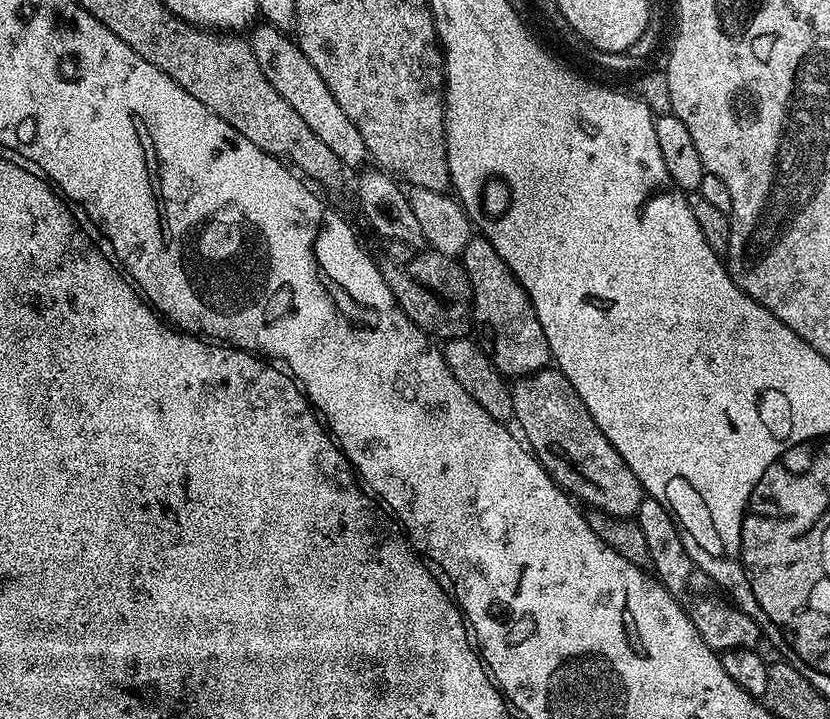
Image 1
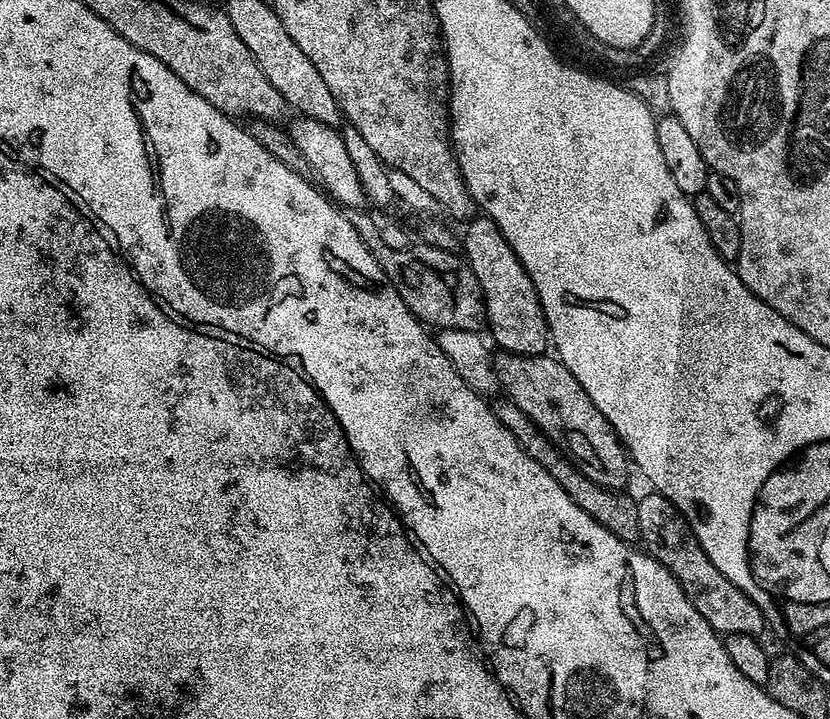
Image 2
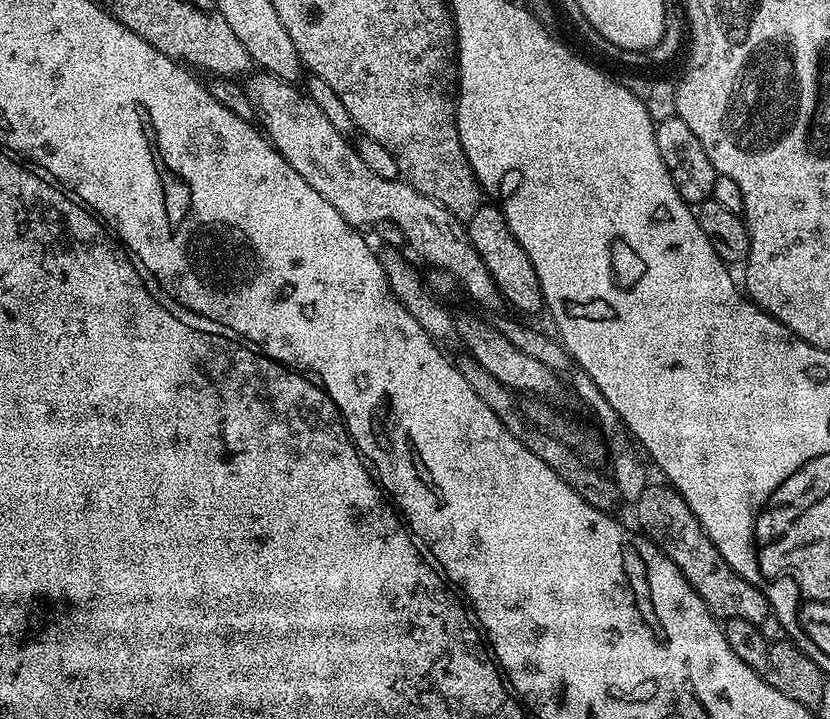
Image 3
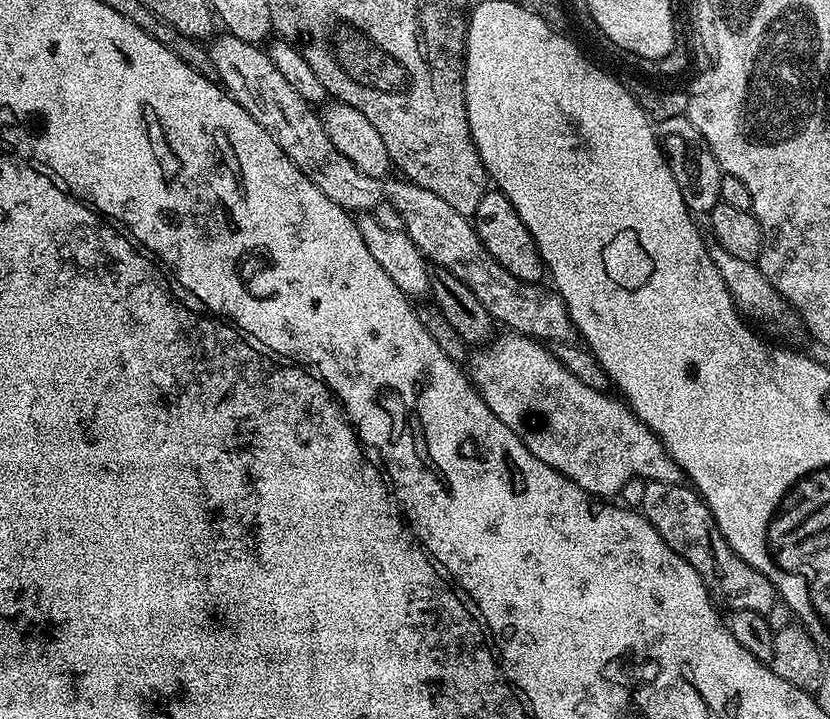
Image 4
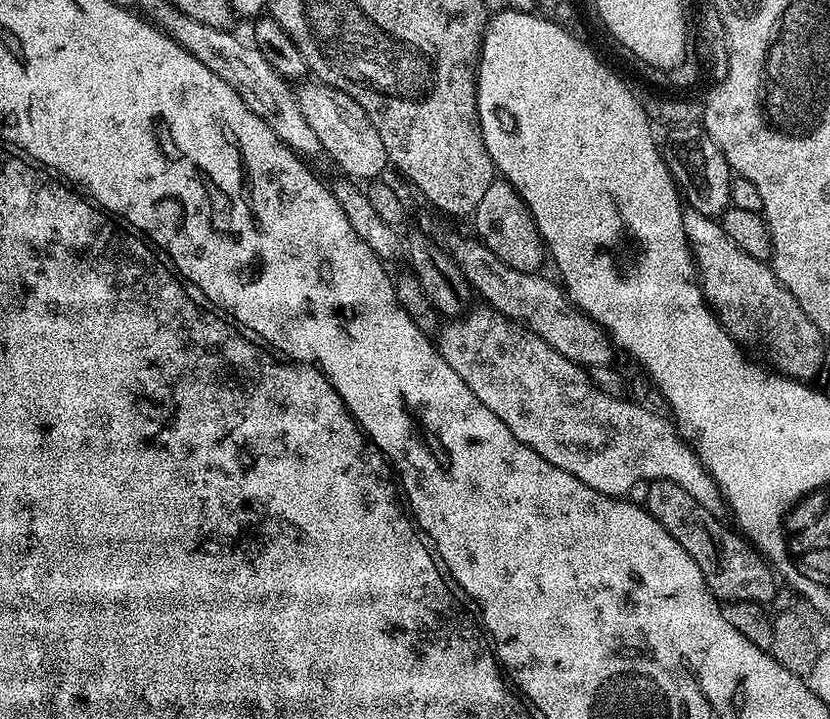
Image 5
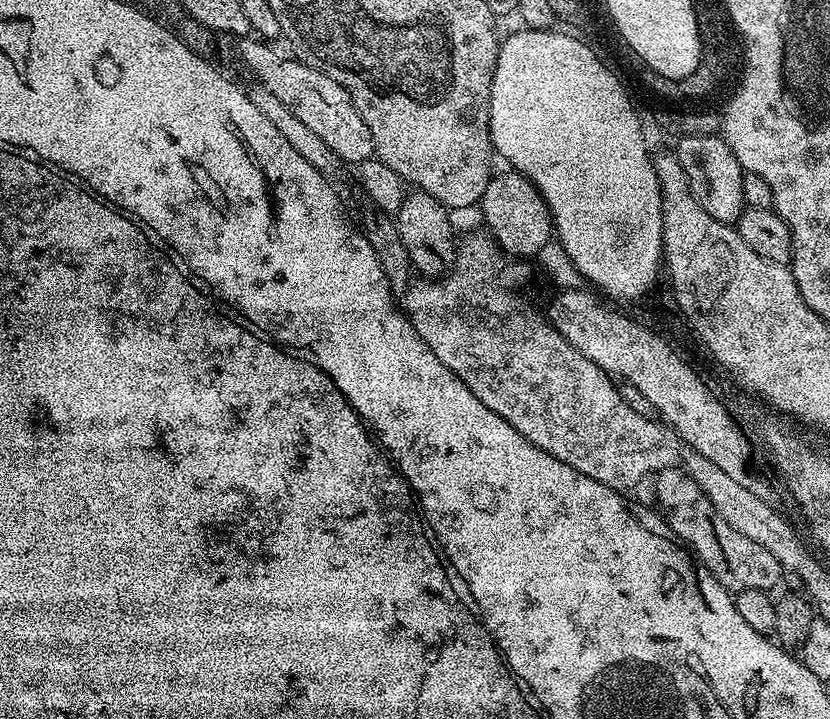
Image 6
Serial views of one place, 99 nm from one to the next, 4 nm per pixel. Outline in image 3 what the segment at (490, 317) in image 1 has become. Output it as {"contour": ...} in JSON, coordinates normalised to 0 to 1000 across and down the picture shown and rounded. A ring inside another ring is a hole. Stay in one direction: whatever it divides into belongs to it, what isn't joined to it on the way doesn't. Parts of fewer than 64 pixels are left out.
{"contour":[[[580,282],[578,291],[561,307],[561,316],[566,337],[571,337],[571,348],[576,348],[581,364],[586,364],[586,373],[598,388],[604,413],[611,421],[613,417],[627,434],[652,433],[655,428],[655,410],[648,392],[648,381],[643,381],[643,370],[639,359],[634,359],[634,348],[624,342],[624,331],[619,331],[619,325],[614,323],[605,292],[596,282]]]}

